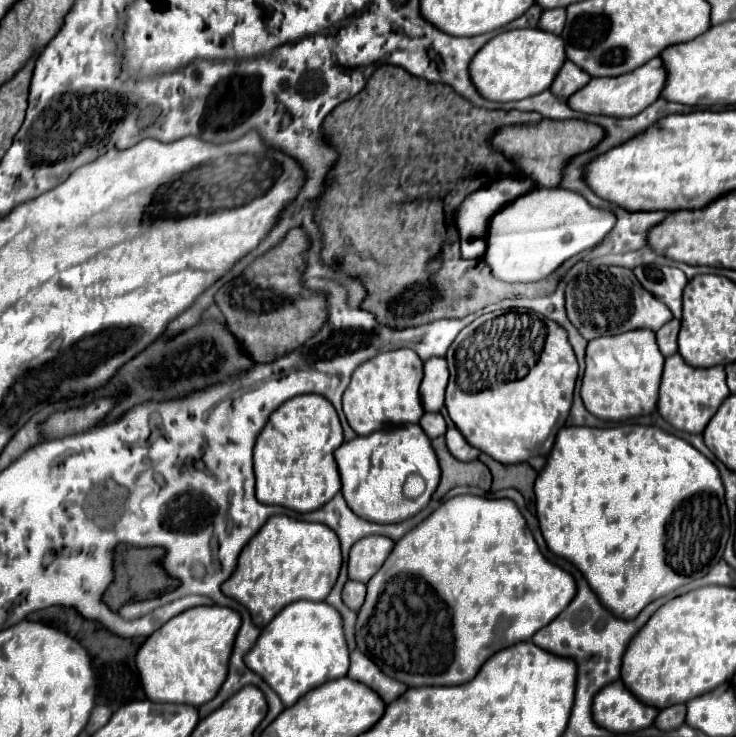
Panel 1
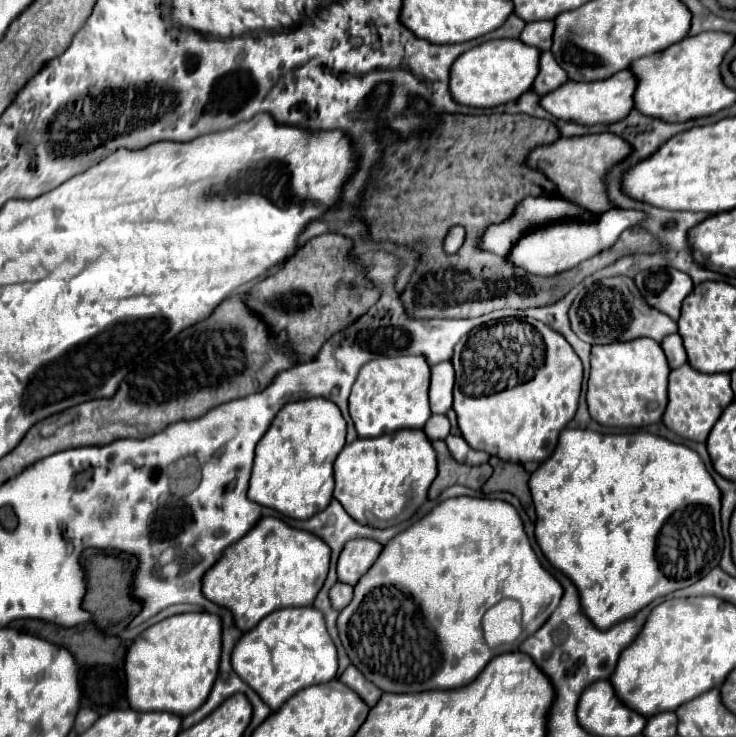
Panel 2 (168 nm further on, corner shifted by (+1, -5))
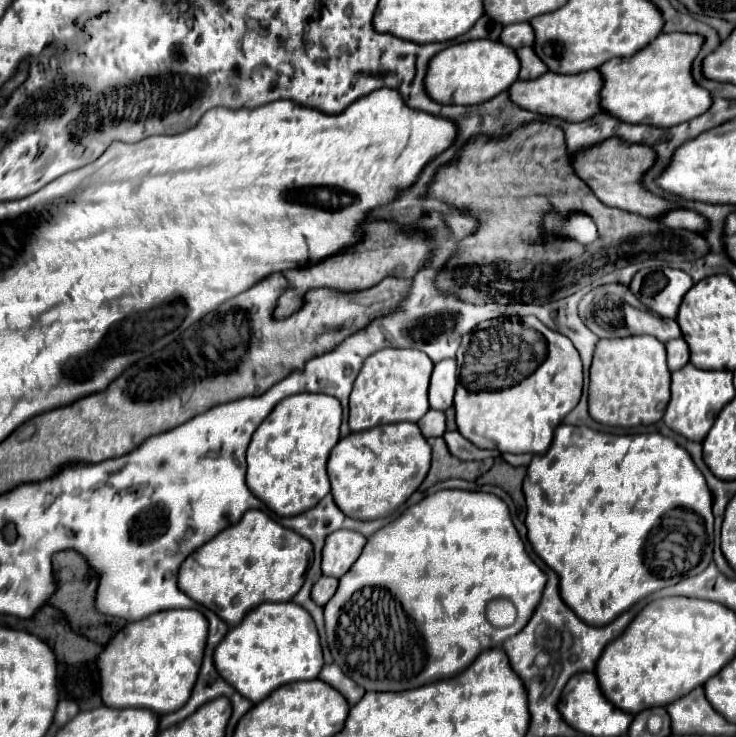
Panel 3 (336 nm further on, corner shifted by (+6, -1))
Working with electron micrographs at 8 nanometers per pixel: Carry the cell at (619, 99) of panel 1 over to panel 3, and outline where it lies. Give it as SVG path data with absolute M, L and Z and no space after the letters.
M546 71L544 75L528 81L514 81L508 89L510 99L532 113L548 115L548 117L560 117L564 121L582 121L600 111L600 87L602 77L598 71L582 71L578 75L558 75L552 71Z

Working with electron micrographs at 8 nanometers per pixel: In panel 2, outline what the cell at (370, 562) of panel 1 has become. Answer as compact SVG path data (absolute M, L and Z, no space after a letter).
M353 539L347 543L337 563L339 581L355 585L371 569L371 563L381 555L381 549L383 545L375 543L375 539Z

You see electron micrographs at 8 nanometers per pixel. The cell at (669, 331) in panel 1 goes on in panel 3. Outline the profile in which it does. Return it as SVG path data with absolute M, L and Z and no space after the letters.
M682 337L672 339L670 343L666 343L666 351L668 351L668 367L670 367L670 371L678 371L678 367L684 367L690 361L688 343Z

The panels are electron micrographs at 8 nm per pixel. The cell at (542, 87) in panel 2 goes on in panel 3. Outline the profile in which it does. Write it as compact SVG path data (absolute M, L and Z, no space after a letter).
M520 47L516 49L516 55L520 59L520 79L536 79L548 71L532 47Z

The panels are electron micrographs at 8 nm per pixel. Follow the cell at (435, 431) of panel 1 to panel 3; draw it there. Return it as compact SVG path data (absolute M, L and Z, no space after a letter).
M430 409L420 421L418 427L422 429L424 437L442 437L444 435L444 411Z

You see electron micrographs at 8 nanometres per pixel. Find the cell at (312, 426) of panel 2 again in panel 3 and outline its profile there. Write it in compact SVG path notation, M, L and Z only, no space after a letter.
M298 393L282 399L260 423L248 445L246 485L280 517L294 517L330 493L326 461L340 439L340 401L324 393Z

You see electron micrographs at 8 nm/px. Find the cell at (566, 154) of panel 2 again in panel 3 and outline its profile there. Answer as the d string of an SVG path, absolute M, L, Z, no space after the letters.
M608 139L600 145L594 145L588 151L582 151L572 157L572 165L576 169L576 175L588 183L592 193L608 207L618 207L630 213L638 213L642 217L658 219L664 217L668 211L678 209L676 203L670 203L648 189L640 185L644 173L656 163L656 151L648 145L628 145L620 139Z

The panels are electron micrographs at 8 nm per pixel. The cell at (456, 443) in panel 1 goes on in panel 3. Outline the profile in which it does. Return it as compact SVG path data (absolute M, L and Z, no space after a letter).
M446 431L444 433L444 441L450 449L450 453L458 459L462 457L496 457L498 451L488 451L488 449L478 449L476 445L472 445L468 439L464 439L458 431Z

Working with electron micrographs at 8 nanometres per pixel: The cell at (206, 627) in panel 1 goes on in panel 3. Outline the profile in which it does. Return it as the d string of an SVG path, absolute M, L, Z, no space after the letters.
M168 609L128 623L96 659L100 697L106 707L144 707L156 715L176 711L186 703L200 671L208 621L196 609Z

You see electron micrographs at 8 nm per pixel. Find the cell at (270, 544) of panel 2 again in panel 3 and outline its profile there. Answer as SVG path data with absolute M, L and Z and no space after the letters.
M250 509L246 515L232 527L226 527L214 539L198 547L198 551L192 551L180 567L178 573L178 587L190 595L196 603L210 607L228 627L234 627L242 621L242 617L258 607L258 603L266 601L290 601L304 583L304 573L308 569L308 563L312 559L312 543L308 539L302 539L302 535L282 527L274 519L270 519L264 511Z

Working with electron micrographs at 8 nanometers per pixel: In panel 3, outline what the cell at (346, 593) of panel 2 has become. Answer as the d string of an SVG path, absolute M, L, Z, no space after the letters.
M320 577L314 583L314 587L310 591L310 597L312 597L312 601L316 605L326 605L328 599L334 595L336 587L338 587L338 579L334 579L334 577Z

